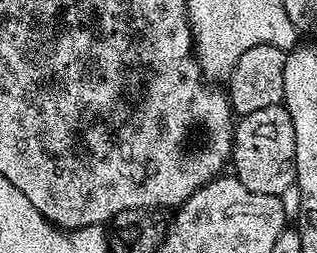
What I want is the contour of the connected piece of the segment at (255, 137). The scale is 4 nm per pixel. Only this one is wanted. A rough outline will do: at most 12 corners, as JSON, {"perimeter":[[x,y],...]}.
{"perimeter":[[285,105],[241,115],[232,170],[252,192],[296,182]]}

